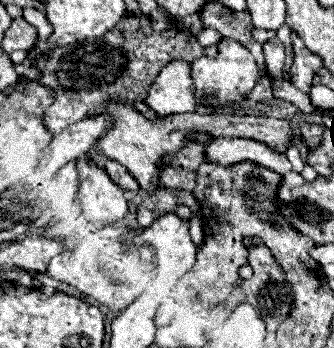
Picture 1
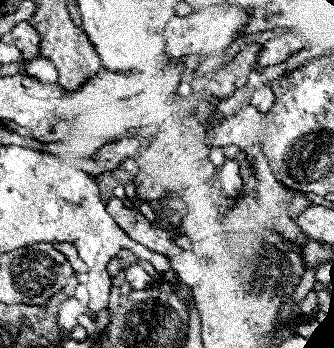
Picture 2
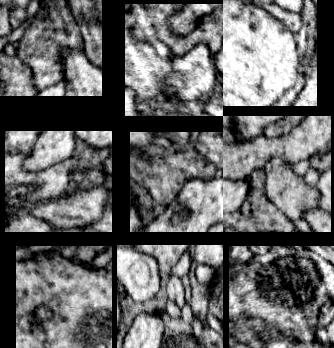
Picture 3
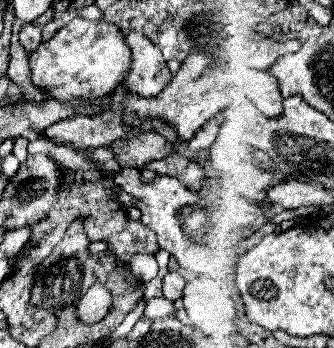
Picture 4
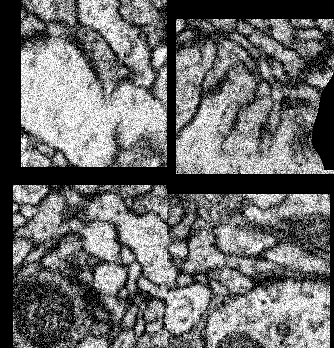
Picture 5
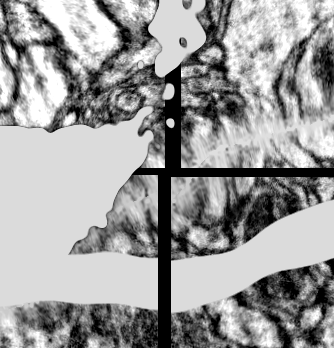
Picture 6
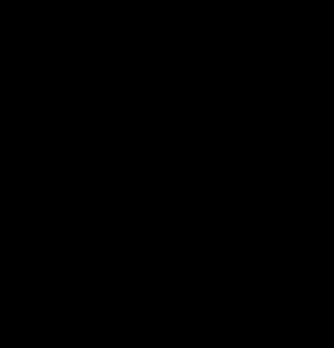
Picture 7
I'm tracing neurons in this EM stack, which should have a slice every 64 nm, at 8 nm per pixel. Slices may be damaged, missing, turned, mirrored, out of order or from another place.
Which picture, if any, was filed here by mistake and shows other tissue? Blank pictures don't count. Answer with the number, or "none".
none

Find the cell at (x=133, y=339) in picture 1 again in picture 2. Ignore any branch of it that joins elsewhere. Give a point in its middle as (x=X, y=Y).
(x=322, y=224)

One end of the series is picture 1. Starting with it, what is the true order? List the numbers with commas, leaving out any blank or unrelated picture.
1, 4, 3, 5, 6, 2

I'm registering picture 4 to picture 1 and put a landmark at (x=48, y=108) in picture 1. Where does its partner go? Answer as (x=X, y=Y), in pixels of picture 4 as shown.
(x=257, y=39)

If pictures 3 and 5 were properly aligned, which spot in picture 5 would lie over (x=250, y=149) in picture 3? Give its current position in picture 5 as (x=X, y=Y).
(x=76, y=192)

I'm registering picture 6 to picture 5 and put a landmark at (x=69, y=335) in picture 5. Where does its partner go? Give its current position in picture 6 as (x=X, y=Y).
(x=254, y=294)

